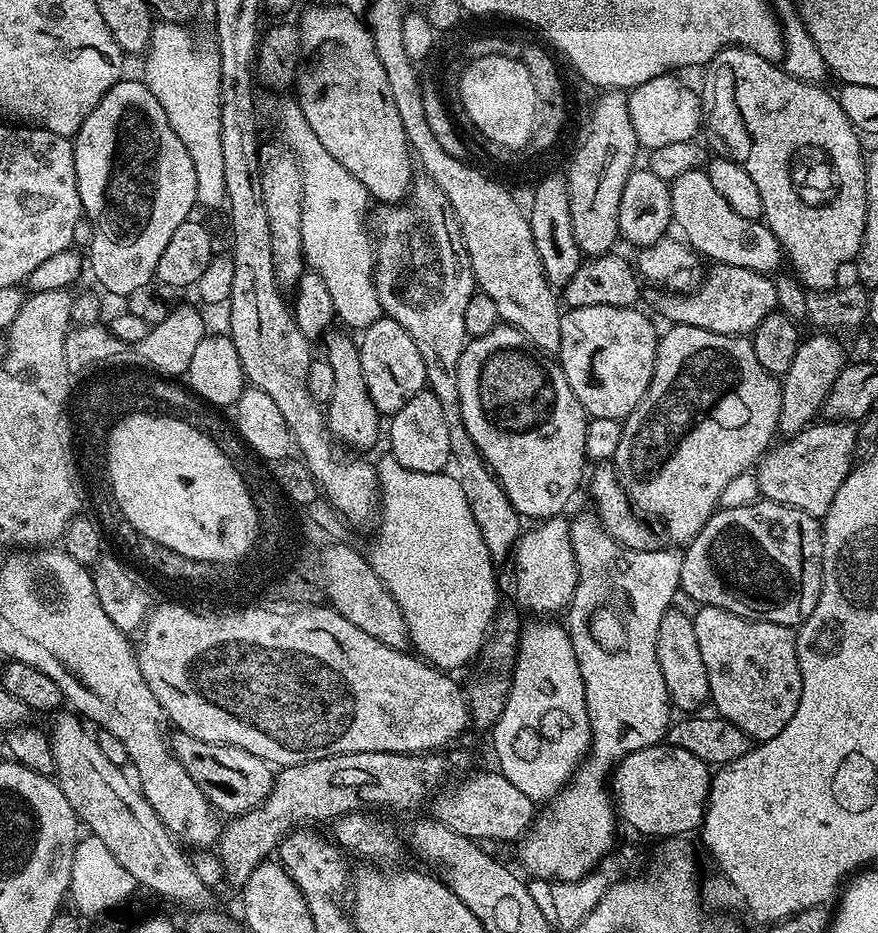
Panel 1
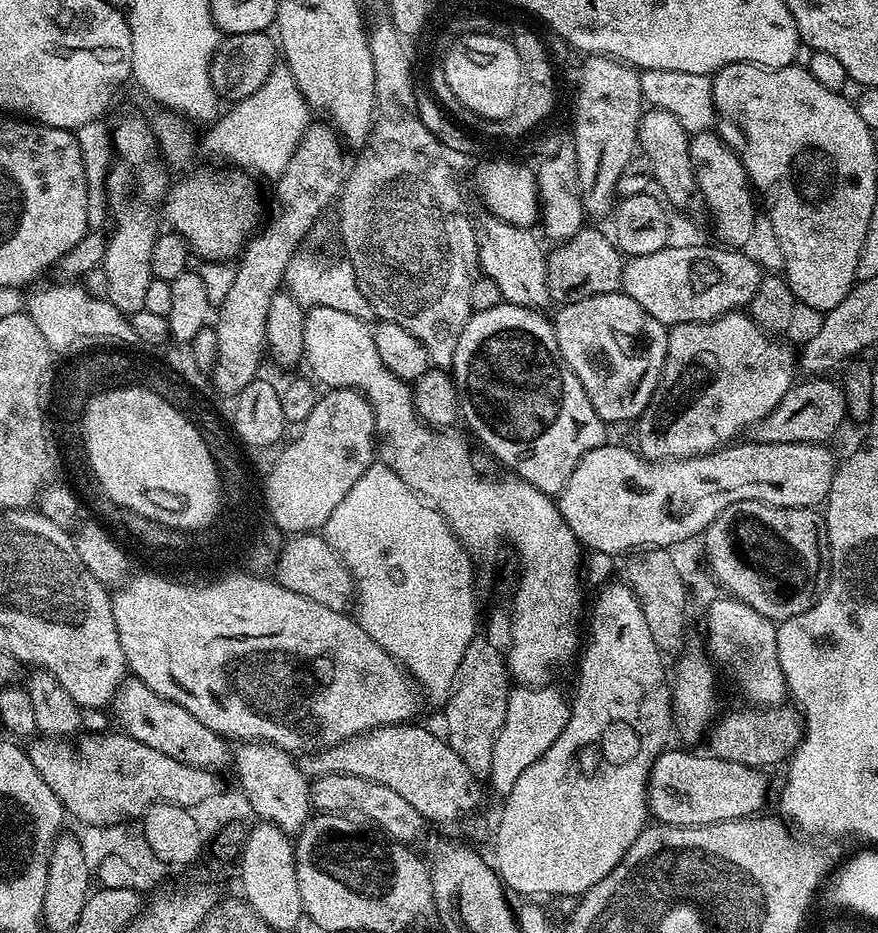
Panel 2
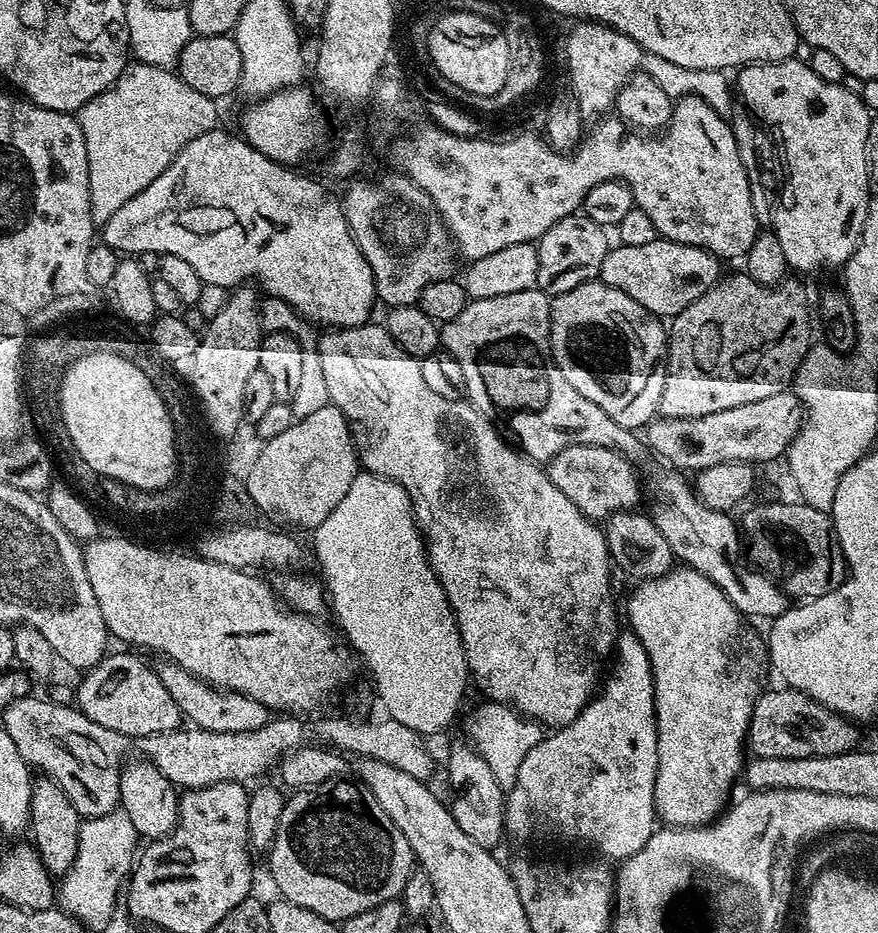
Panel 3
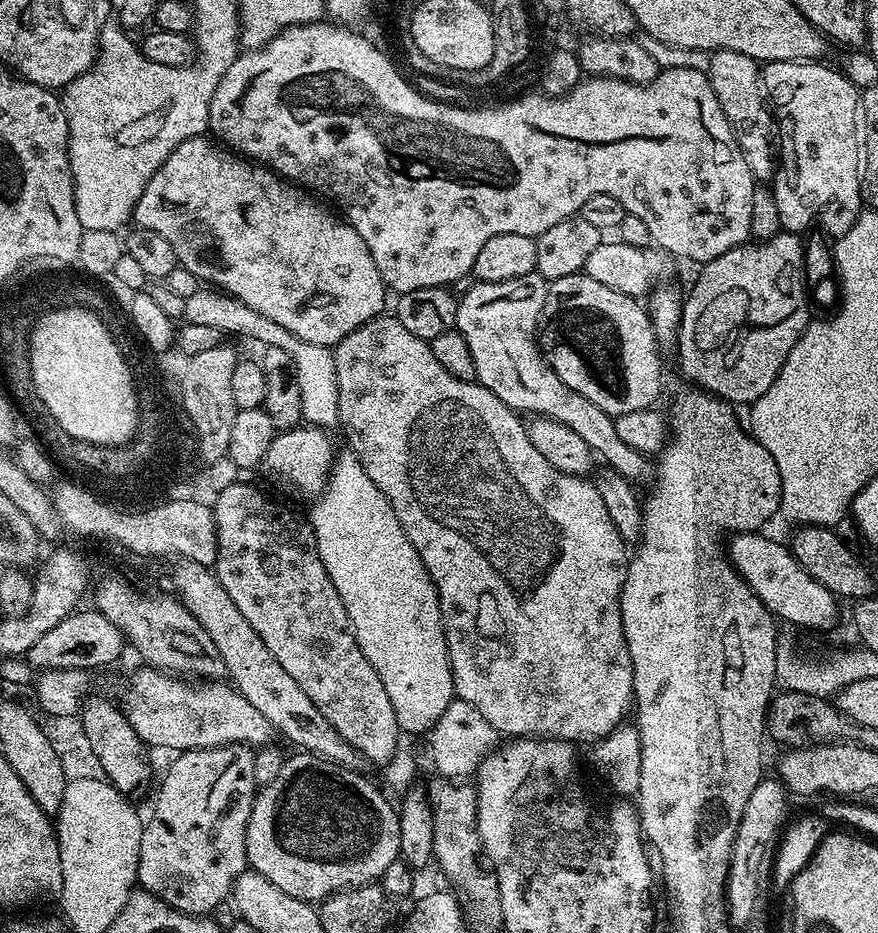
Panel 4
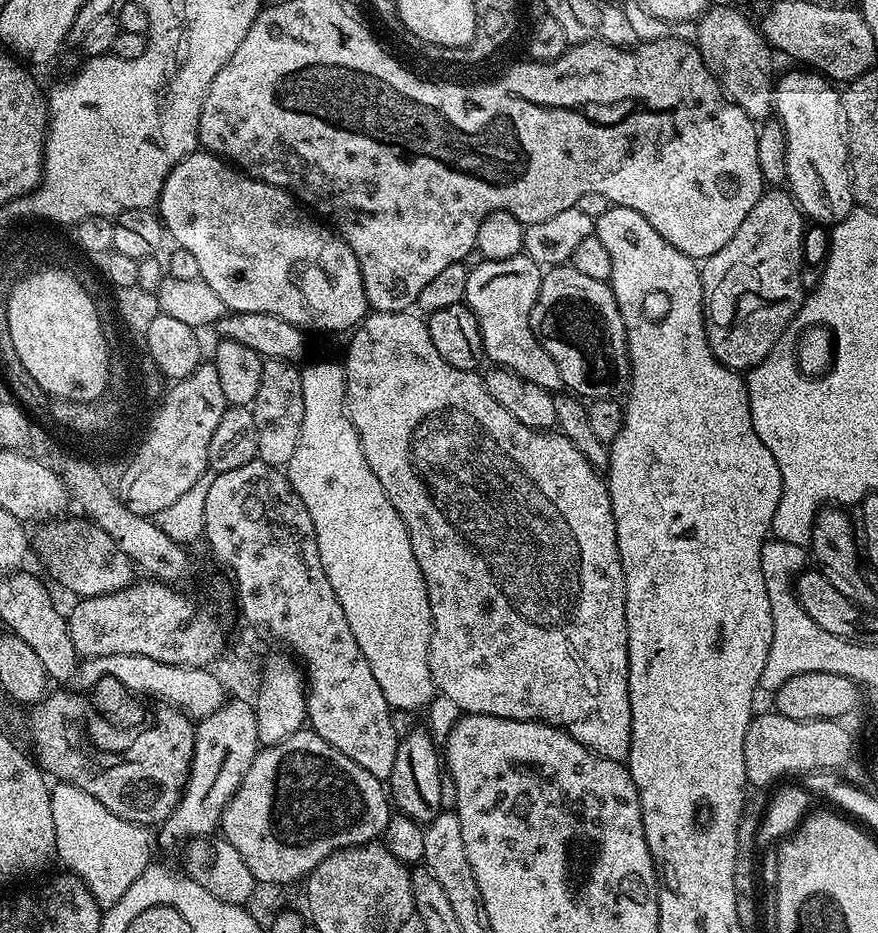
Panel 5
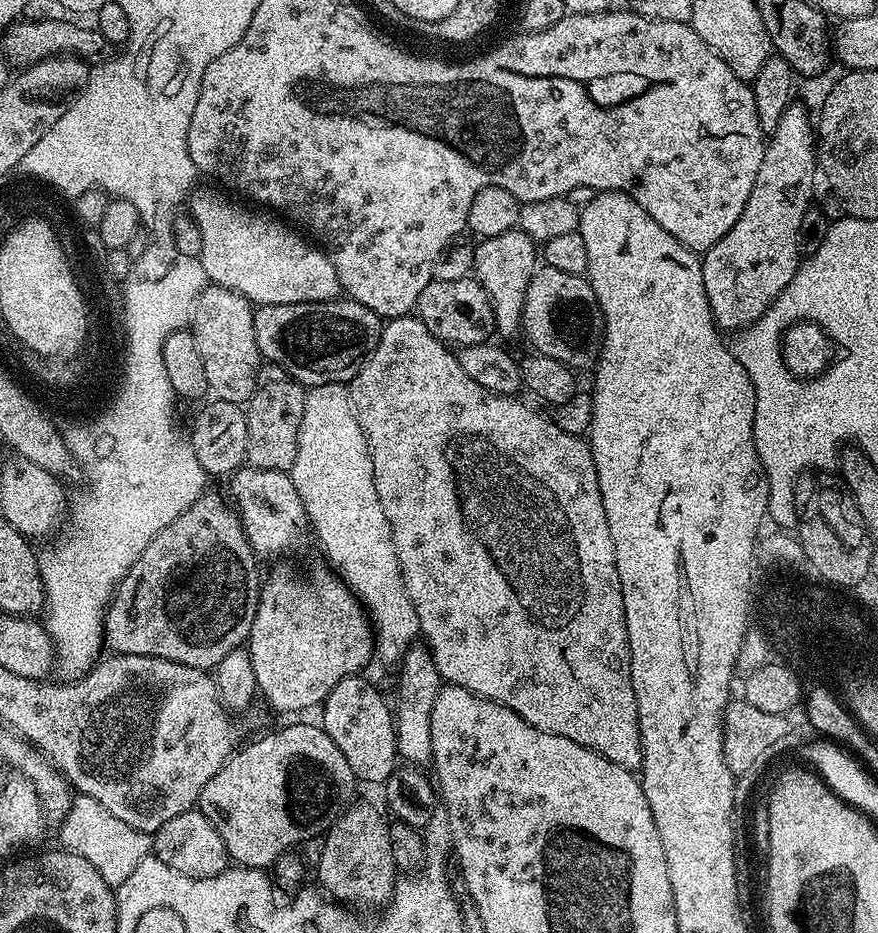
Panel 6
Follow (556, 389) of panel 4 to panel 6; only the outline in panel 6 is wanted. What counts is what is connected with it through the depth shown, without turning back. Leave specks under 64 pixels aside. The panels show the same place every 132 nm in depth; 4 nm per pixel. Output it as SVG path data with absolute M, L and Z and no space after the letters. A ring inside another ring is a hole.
M517 226L506 230L506 234L494 234L494 238L481 239L475 249L472 267L474 278L490 298L496 332L499 335L519 337L522 332L526 286L530 286L530 278L538 267L538 245Z

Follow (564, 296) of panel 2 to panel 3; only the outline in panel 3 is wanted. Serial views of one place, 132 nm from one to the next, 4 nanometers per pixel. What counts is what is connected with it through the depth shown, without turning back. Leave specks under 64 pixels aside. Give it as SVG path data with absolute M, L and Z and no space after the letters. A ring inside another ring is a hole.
M573 214L554 222L546 234L542 234L536 244L538 254L538 278L536 287L543 290L549 298L566 294L574 286L597 279L602 270L602 258L606 258L610 241L606 228L591 220L585 214Z

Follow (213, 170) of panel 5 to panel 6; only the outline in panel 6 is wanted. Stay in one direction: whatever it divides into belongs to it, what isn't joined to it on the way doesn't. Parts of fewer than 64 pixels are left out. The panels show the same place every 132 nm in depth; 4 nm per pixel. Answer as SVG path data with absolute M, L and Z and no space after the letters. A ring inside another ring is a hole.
M215 187L199 188L190 196L190 219L198 226L198 234L202 234L198 259L211 283L242 294L256 306L322 302L341 295L334 262L330 262L323 248L305 239L291 223L264 210L251 212L215 192L220 191Z

